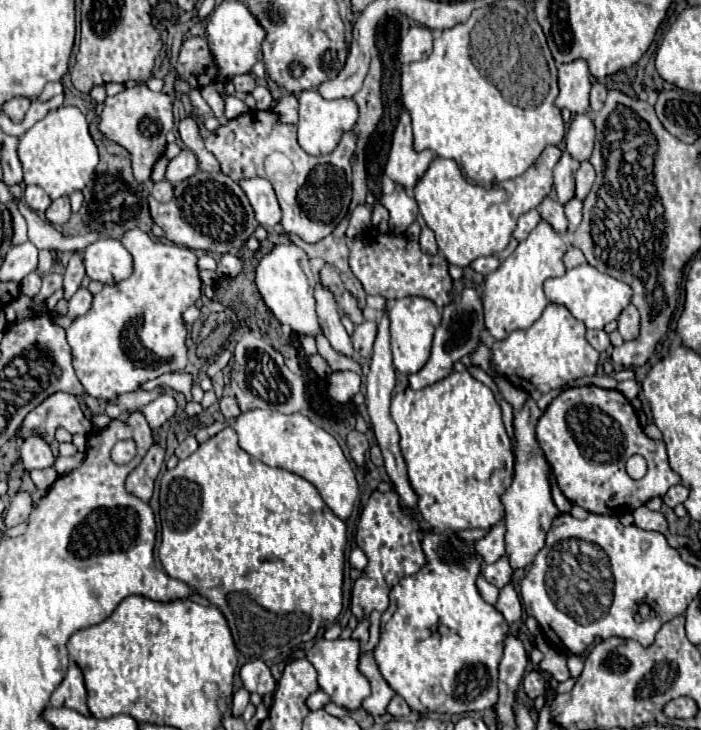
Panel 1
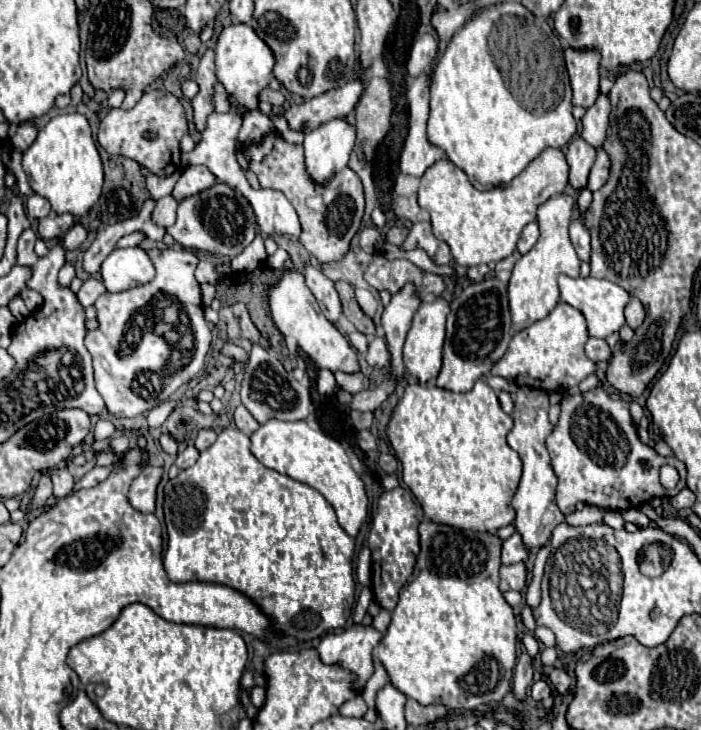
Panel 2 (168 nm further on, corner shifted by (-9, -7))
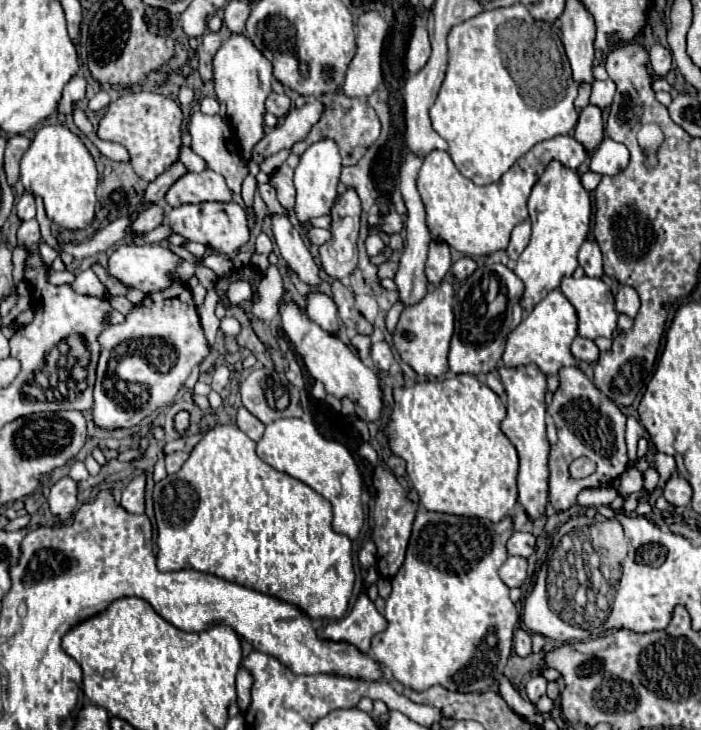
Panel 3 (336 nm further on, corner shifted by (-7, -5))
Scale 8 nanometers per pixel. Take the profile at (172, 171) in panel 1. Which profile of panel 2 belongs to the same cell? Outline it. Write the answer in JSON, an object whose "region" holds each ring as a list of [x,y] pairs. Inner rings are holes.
{"region":[[[201,165],[199,167],[187,167],[175,183],[173,197],[175,197],[175,201],[183,201],[185,197],[197,195],[197,193],[213,187],[215,183],[217,183],[217,179],[207,167],[201,167]]]}

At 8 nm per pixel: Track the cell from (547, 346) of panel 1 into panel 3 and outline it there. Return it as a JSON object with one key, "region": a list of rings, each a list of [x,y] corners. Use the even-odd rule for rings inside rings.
{"region":[[[555,289],[551,291],[519,325],[511,331],[503,353],[505,367],[537,365],[545,375],[557,375],[563,367],[579,367],[571,353],[571,343],[577,337],[577,313],[567,297]]]}

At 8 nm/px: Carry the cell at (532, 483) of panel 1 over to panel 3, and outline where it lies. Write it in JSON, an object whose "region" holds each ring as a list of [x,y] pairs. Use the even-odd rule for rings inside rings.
{"region":[[[499,365],[499,375],[505,385],[507,393],[507,417],[501,423],[501,431],[507,435],[507,439],[515,445],[519,453],[519,505],[525,509],[527,517],[531,521],[545,515],[547,509],[547,459],[549,459],[549,441],[545,435],[545,375],[535,369],[535,365],[527,365],[523,369],[507,369]]]}

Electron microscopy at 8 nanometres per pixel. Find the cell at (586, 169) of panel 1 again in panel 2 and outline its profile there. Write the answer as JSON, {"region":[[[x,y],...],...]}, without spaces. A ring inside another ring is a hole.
{"region":[[[603,147],[597,149],[597,161],[589,173],[589,183],[587,187],[595,193],[597,189],[601,189],[605,185],[605,181],[609,179],[609,167],[611,167],[611,159],[607,155],[607,151]]]}

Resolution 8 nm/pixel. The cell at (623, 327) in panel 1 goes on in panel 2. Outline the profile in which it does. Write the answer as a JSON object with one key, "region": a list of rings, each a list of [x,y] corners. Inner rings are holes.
{"region":[[[631,297],[631,301],[629,301],[627,307],[625,307],[625,319],[627,319],[627,325],[629,325],[631,329],[637,329],[637,327],[643,323],[643,319],[645,319],[645,309],[643,309],[643,305],[641,305],[639,299]]]}

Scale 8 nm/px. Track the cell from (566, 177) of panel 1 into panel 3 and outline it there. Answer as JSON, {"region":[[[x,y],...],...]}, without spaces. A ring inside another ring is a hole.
{"region":[[[587,105],[581,111],[573,137],[583,145],[587,153],[593,153],[597,149],[597,145],[603,141],[603,113],[599,107]]]}

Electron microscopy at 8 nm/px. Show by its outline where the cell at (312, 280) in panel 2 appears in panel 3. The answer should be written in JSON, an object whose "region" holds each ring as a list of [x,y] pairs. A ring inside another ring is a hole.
{"region":[[[271,215],[271,227],[273,237],[277,241],[277,247],[281,251],[281,257],[289,265],[289,269],[311,289],[317,289],[321,285],[319,267],[315,265],[309,249],[305,247],[301,233],[291,225],[291,221],[283,215]]]}

